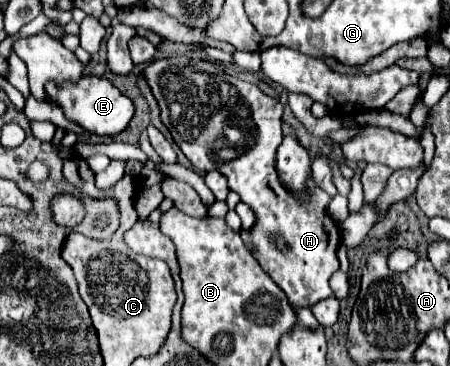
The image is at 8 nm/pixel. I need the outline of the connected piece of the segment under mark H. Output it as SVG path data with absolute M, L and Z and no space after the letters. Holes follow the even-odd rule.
M163 57L153 61L149 67L145 67L143 75L151 85L155 99L159 101L161 119L171 131L173 141L179 145L183 155L193 163L193 167L199 173L207 173L211 169L217 169L219 173L223 173L229 181L229 189L235 191L241 197L241 201L253 209L255 223L249 229L249 241L253 244L252 255L263 267L263 271L285 291L291 305L313 307L315 303L331 297L329 277L339 269L337 249L341 245L341 233L339 233L339 225L327 213L331 197L315 185L311 174L307 180L307 187L309 187L307 197L289 195L289 191L279 183L279 177L275 173L275 149L283 139L283 133L281 133L283 105L277 99L265 95L257 85L231 77L223 69L201 59ZM273 233L281 233L285 237L285 241L289 243L289 253L279 253L271 245L269 235Z

